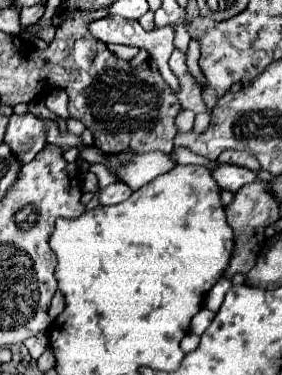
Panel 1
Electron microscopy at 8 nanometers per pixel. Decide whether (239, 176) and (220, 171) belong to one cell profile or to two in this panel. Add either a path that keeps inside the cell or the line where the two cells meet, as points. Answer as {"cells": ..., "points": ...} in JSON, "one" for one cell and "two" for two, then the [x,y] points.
{"cells":"one","points":[[230,171]]}

